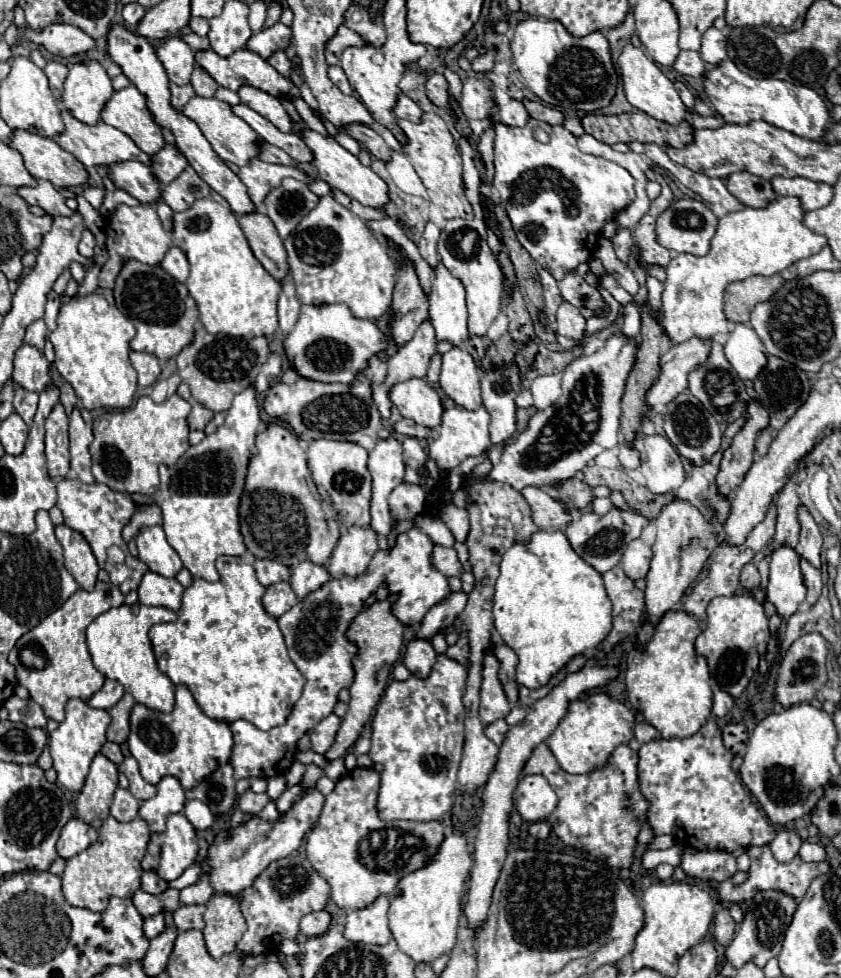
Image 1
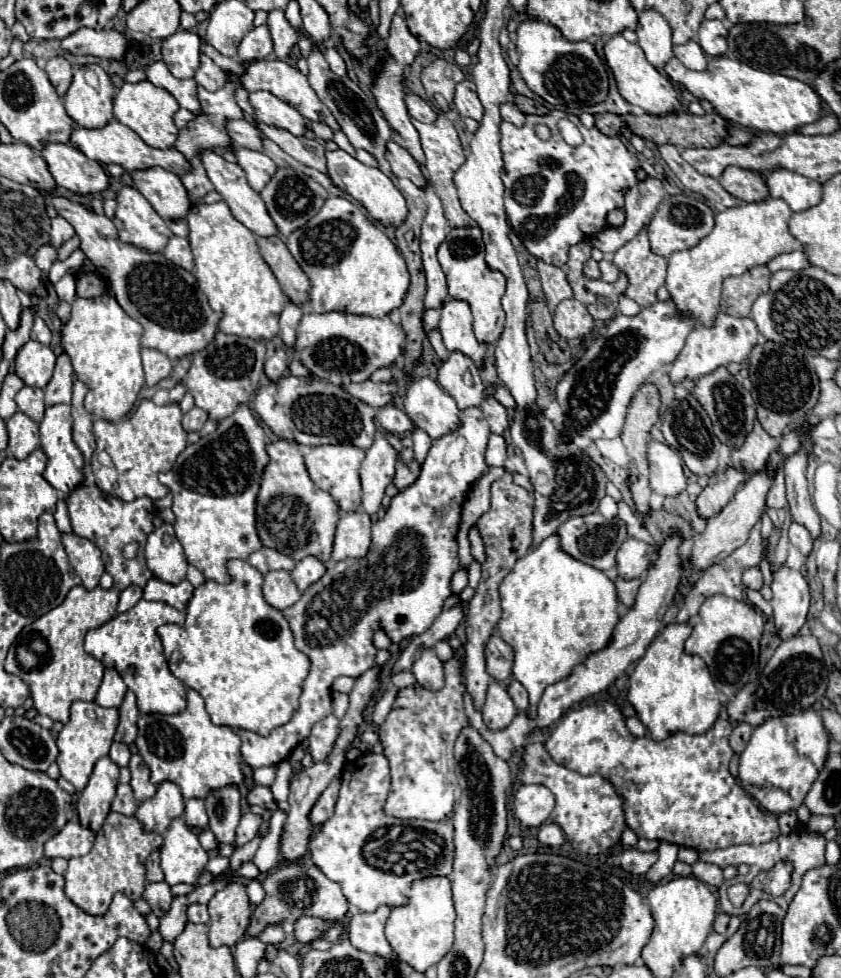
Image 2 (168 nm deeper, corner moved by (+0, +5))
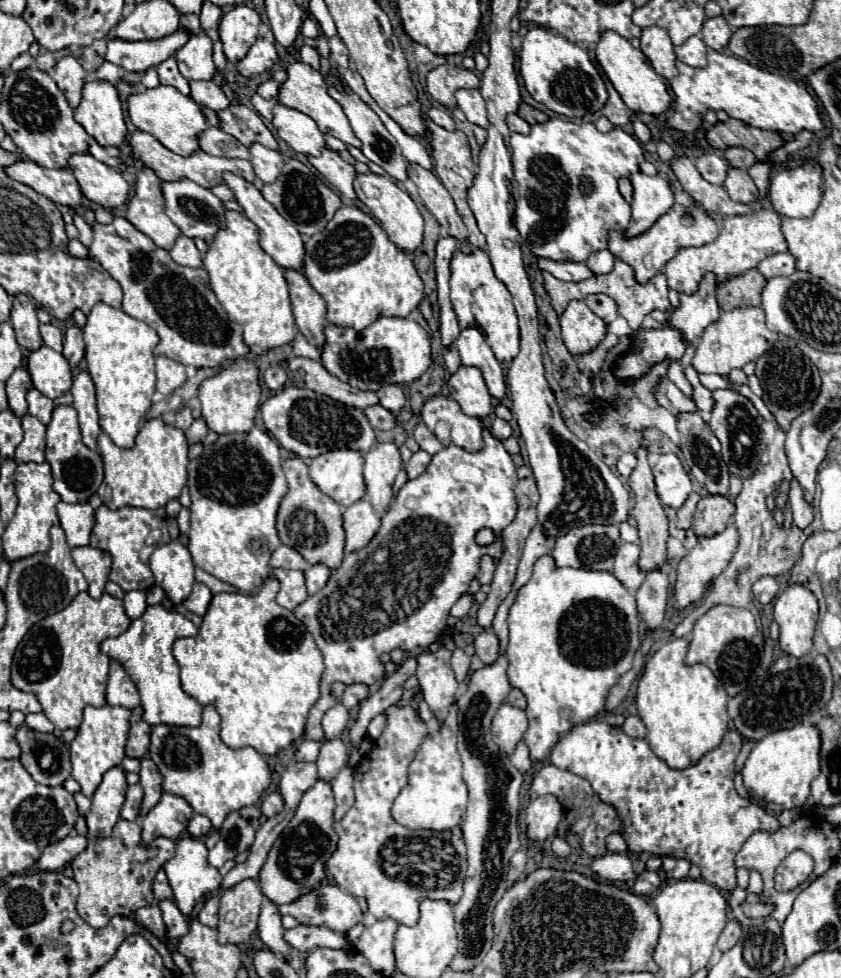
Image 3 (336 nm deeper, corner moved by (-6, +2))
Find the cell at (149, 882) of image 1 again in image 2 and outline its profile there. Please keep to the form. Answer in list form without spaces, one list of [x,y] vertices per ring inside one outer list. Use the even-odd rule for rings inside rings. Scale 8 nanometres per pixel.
[[[151,883],[151,885],[147,885],[143,897],[147,899],[147,903],[151,905],[151,911],[157,917],[163,917],[169,911],[171,901],[173,901],[171,889],[169,889],[167,883]]]

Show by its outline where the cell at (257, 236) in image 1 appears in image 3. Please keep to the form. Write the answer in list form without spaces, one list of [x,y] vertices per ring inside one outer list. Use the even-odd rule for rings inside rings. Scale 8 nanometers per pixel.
[[[285,270],[285,280],[289,284],[291,306],[295,314],[295,324],[305,338],[321,348],[325,342],[325,300],[309,286],[309,280],[299,270]]]

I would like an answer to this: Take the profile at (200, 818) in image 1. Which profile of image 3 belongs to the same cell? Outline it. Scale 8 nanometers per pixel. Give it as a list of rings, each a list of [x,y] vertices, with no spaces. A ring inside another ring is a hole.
[[[197,814],[197,816],[193,816],[191,820],[189,820],[189,826],[187,826],[187,830],[189,830],[189,834],[193,836],[193,838],[205,838],[209,832],[211,832],[211,822],[209,822],[209,818],[207,816],[201,816],[201,814]]]

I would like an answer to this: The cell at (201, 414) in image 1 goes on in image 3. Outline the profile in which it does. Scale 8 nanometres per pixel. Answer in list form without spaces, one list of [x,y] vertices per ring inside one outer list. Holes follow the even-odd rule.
[[[197,418],[197,420],[193,420],[193,424],[187,428],[185,436],[187,436],[189,444],[195,444],[195,442],[203,442],[203,438],[207,436],[207,432],[209,432],[209,428],[207,428],[205,420],[203,420],[203,418]]]

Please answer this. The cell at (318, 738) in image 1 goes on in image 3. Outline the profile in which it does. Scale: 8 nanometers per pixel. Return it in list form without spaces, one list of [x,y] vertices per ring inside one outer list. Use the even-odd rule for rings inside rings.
[[[341,736],[331,738],[331,740],[323,740],[321,750],[319,750],[319,758],[317,758],[319,778],[331,782],[337,776],[337,772],[347,766],[347,760],[349,760],[349,754],[347,754],[347,748],[345,748]]]

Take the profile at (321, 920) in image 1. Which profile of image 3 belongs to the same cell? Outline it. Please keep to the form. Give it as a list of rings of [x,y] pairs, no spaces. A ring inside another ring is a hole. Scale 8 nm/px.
[[[299,924],[293,930],[285,930],[285,940],[301,952],[311,952],[319,946],[349,948],[349,940],[343,934],[337,934],[337,932],[333,932],[329,928],[321,928],[321,926]]]

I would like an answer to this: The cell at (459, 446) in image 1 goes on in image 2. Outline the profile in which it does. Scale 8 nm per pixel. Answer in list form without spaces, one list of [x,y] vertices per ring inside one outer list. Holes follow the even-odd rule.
[[[473,407],[461,411],[461,423],[463,423],[461,429],[457,429],[455,433],[433,441],[429,455],[421,465],[417,481],[401,489],[391,499],[391,505],[383,519],[373,523],[373,545],[365,555],[365,563],[361,557],[337,561],[333,567],[325,571],[325,575],[317,583],[313,583],[301,595],[301,599],[295,605],[283,611],[295,635],[295,647],[299,647],[299,651],[303,651],[311,659],[311,671],[303,683],[299,709],[295,711],[293,719],[287,725],[277,727],[269,737],[261,737],[251,731],[237,731],[243,741],[241,747],[243,761],[253,769],[285,761],[293,747],[309,737],[313,725],[325,719],[329,713],[333,713],[333,707],[327,707],[327,691],[331,689],[333,681],[341,675],[357,679],[375,665],[377,653],[373,645],[375,631],[381,629],[393,643],[399,643],[401,639],[427,631],[441,613],[445,599],[451,595],[451,577],[461,569],[457,557],[457,533],[461,527],[463,503],[471,489],[477,485],[477,481],[489,471],[489,465],[485,463],[485,447],[491,435],[487,419],[483,417],[481,409]]]

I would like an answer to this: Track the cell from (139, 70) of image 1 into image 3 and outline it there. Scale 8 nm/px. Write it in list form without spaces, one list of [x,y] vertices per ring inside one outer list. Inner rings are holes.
[[[225,172],[223,174],[223,182],[225,186],[233,192],[235,200],[239,202],[239,206],[243,208],[243,214],[257,226],[259,230],[259,244],[261,248],[283,268],[295,268],[295,270],[301,270],[303,268],[303,240],[301,240],[301,234],[297,232],[295,226],[291,226],[277,210],[273,204],[269,204],[263,194],[251,184],[251,182],[245,182],[245,178],[233,174],[233,172]]]

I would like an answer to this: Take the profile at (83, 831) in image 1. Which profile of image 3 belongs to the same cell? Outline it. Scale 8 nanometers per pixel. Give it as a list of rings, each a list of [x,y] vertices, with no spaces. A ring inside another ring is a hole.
[[[69,834],[67,838],[49,844],[49,846],[43,850],[43,854],[41,854],[37,866],[39,866],[41,870],[51,870],[51,872],[53,872],[53,870],[61,870],[61,868],[63,868],[65,864],[69,864],[77,854],[81,854],[81,852],[85,850],[85,846],[87,846],[87,838],[85,838],[85,836]]]

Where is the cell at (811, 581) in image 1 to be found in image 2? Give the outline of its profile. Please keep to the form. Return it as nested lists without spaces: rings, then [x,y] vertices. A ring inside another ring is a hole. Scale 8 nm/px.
[[[793,521],[791,527],[789,527],[789,541],[791,541],[795,547],[799,547],[799,549],[803,551],[803,555],[809,555],[811,549],[813,549],[813,539],[811,539],[809,531],[807,531],[803,525],[795,523],[795,521]]]

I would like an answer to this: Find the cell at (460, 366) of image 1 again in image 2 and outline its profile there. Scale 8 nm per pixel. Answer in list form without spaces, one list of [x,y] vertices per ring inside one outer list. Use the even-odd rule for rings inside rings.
[[[451,353],[451,357],[439,367],[437,381],[457,401],[461,411],[479,407],[485,399],[485,385],[479,377],[479,369],[463,353]]]

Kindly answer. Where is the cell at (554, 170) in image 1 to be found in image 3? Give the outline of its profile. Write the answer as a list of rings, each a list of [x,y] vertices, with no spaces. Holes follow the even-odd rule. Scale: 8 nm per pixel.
[[[549,118],[543,124],[535,124],[531,126],[529,134],[511,134],[511,148],[513,148],[513,198],[515,198],[515,226],[521,234],[523,244],[539,258],[547,258],[553,262],[585,262],[589,258],[591,252],[597,250],[605,250],[607,248],[607,240],[609,240],[609,230],[617,230],[623,232],[631,220],[631,206],[623,200],[623,196],[617,190],[617,180],[621,176],[629,176],[633,172],[639,172],[639,164],[645,160],[643,158],[643,150],[641,144],[627,132],[623,132],[621,128],[613,128],[611,132],[597,132],[595,126],[591,122],[571,122],[565,118]]]

